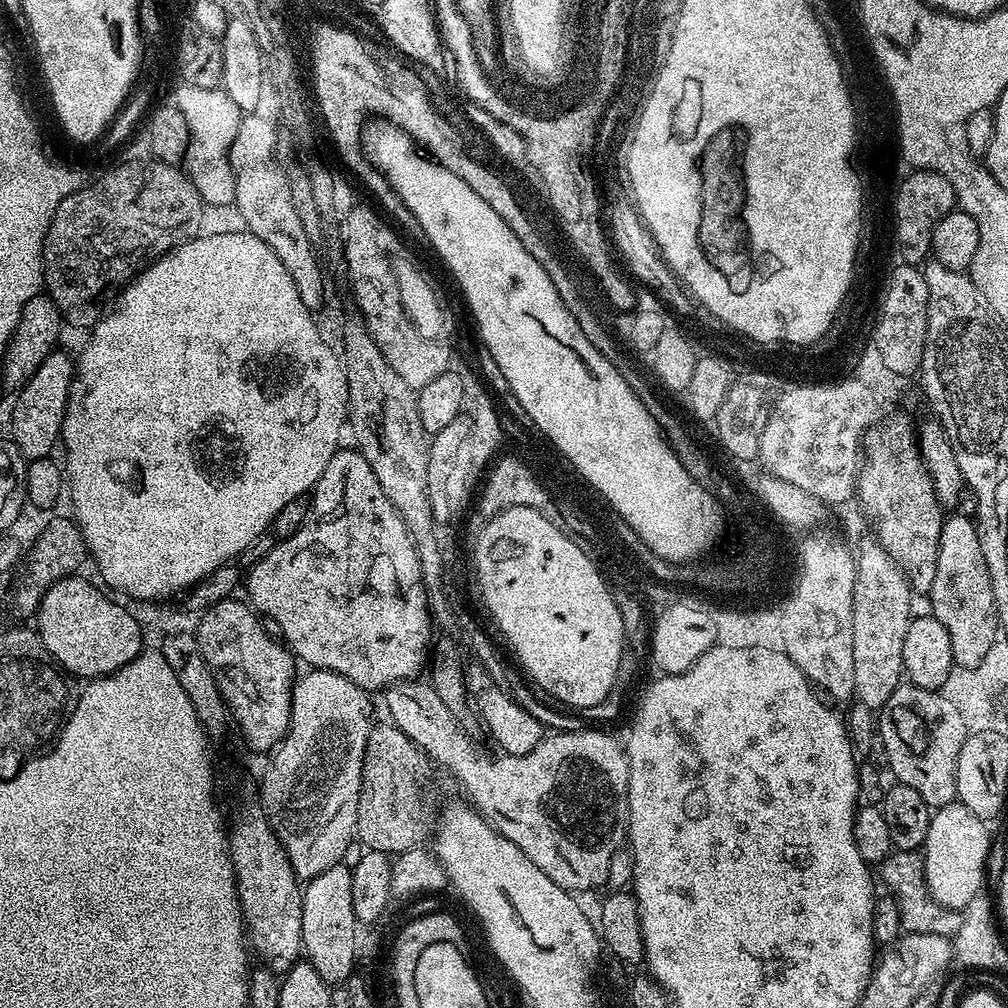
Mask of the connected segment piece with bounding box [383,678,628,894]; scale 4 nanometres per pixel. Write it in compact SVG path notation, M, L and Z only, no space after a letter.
M416 678L401 680L400 683L393 684L391 688L383 693L384 700L388 703L388 712L392 715L389 716L391 723L395 724L398 730L402 730L402 734L406 734L406 738L413 740L428 755L429 760L435 762L439 767L441 764L460 783L461 790L468 795L466 797L467 803L475 808L497 832L500 832L510 842L514 842L514 846L518 846L518 850L522 850L522 854L526 854L526 858L530 858L530 862L534 862L534 866L538 866L538 870L542 870L542 874L546 874L546 878L550 878L550 882L554 882L559 888L564 888L573 894L588 892L591 888L598 887L599 884L603 885L608 879L610 858L614 858L614 850L618 850L625 843L628 831L628 754L625 745L621 741L619 744L614 737L607 736L604 732L586 732L586 730L576 732L553 731L551 734L545 735L544 739L538 742L538 746L534 746L534 750L530 750L530 754L491 756L490 753L483 752L460 729L463 728L461 723L450 714L450 710L446 710L446 705L443 704L442 698L438 698L438 694L432 689L431 683L419 684L420 682Z

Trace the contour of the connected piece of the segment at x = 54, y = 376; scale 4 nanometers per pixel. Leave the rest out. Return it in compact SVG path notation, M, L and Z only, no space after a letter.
M54 350L34 370L30 379L22 385L16 396L16 405L12 408L11 443L18 446L25 461L43 460L51 457L52 447L57 447L60 440L60 427L64 411L68 405L68 395L72 389L72 378L76 374L73 357L68 357L61 350Z

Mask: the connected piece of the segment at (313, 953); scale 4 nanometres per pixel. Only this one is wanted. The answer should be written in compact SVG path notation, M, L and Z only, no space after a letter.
M341 862L330 866L330 870L322 870L322 874L307 881L302 888L302 952L307 963L312 964L317 974L330 986L347 981L357 967L358 921L354 914L354 898L350 898L351 881L351 867Z

